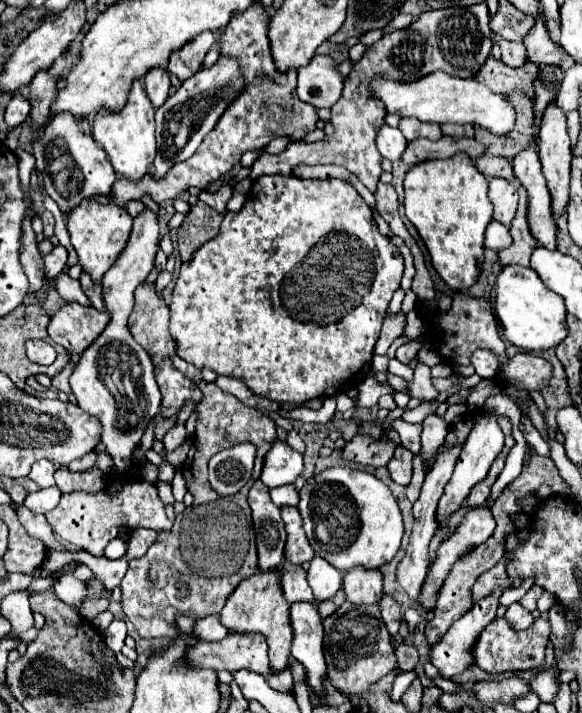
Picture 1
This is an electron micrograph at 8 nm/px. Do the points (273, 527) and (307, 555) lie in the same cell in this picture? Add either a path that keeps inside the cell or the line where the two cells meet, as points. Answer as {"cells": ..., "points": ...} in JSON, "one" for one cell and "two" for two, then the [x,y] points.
{"cells":"two","points":[[281,508],[282,518],[284,521],[284,528],[287,532],[287,542],[285,545],[284,560]]}

